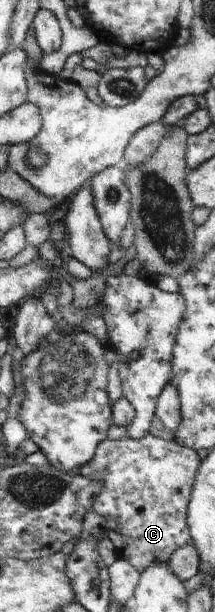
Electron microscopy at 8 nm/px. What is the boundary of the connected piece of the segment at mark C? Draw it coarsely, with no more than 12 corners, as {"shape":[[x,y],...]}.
{"shape":[[102,441],[91,510],[141,573],[189,542],[195,450]]}

